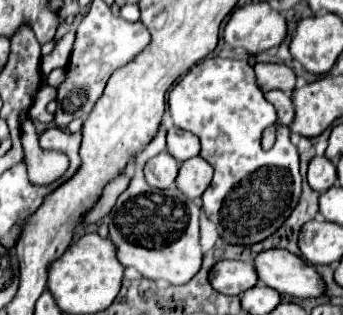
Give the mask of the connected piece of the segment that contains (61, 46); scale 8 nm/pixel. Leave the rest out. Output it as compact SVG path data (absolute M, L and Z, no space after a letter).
M66 32L54 46L54 50L48 56L42 56L42 64L40 64L40 72L42 72L42 80L46 80L46 76L54 70L54 68L64 68L70 60L70 52L72 52L72 44L74 44L74 32Z

